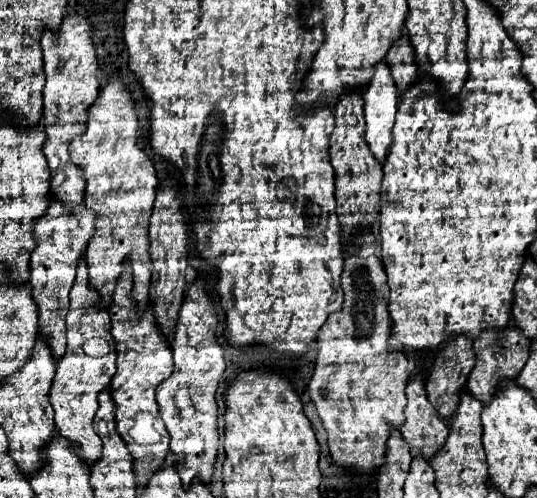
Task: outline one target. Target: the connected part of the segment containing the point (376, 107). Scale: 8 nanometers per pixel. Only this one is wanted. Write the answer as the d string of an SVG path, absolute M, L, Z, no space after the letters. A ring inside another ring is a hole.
M381 62L381 66L375 68L373 80L363 92L363 100L365 100L365 122L367 122L365 140L371 154L383 164L393 142L393 124L399 102L391 70L385 62Z

